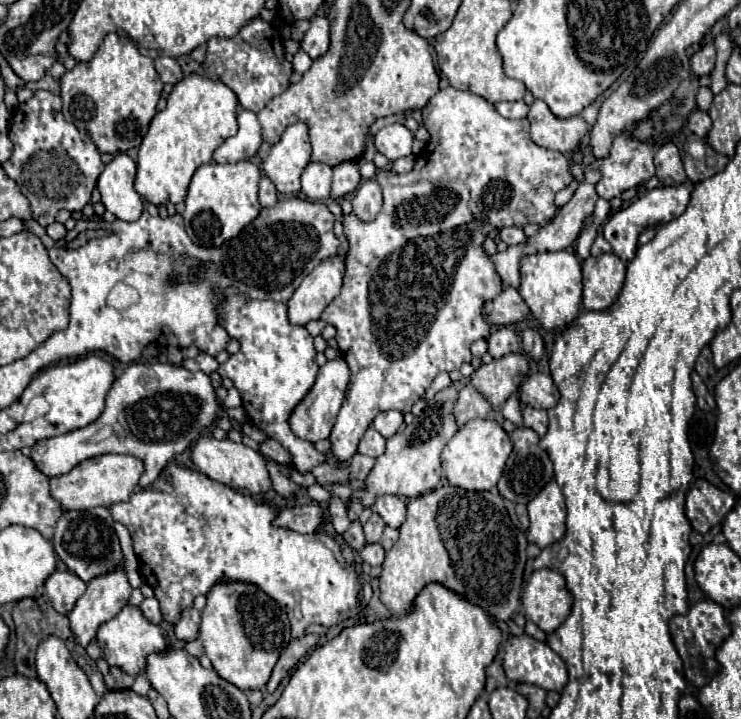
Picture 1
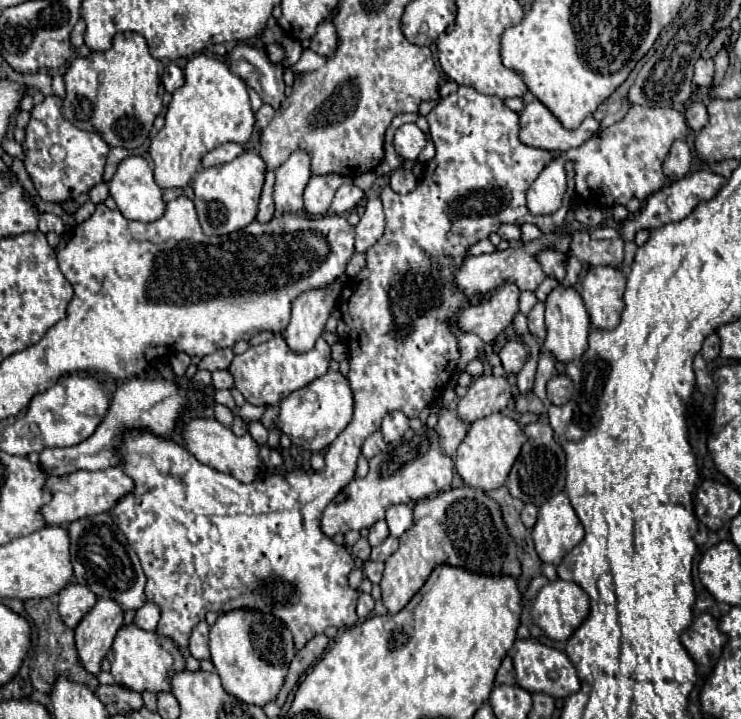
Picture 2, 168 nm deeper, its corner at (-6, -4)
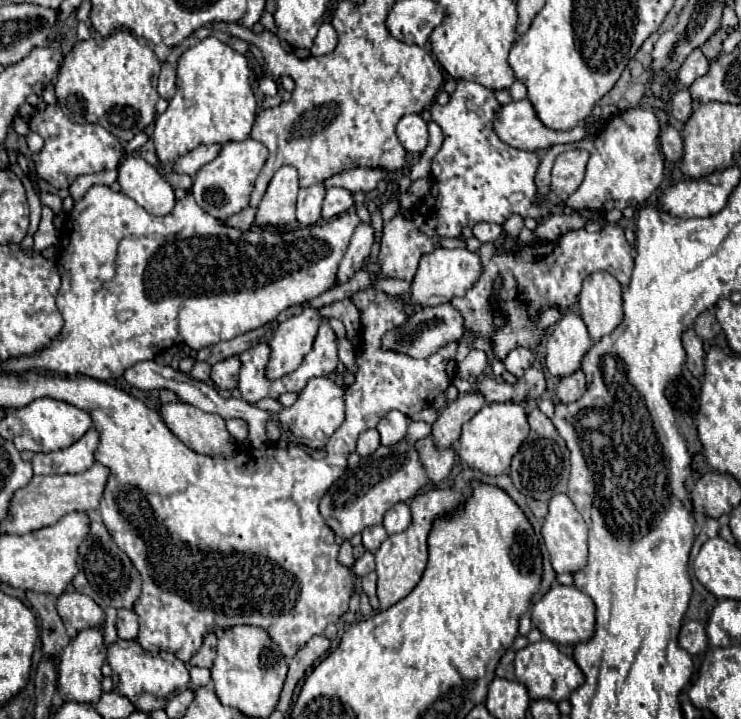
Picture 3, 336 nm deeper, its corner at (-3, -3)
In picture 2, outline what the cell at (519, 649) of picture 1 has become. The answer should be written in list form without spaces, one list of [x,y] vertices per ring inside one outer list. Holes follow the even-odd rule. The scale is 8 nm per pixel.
[[[517,640],[515,652],[513,652],[513,666],[515,666],[517,684],[523,690],[543,692],[543,694],[549,694],[553,698],[567,698],[567,696],[571,696],[579,690],[579,678],[577,678],[577,672],[573,668],[573,664],[569,662],[569,658],[563,652],[559,652],[555,648],[549,648],[541,642]]]

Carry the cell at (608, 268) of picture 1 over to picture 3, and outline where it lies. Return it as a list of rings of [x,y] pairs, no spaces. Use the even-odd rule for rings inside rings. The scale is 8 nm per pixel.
[[[592,273],[582,285],[578,307],[592,341],[600,341],[622,323],[624,311],[620,283],[610,273]]]

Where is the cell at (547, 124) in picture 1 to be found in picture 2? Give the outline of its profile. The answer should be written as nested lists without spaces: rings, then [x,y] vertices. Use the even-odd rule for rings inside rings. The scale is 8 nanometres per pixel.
[[[539,100],[527,104],[521,112],[521,142],[533,148],[543,148],[549,152],[565,152],[581,146],[587,138],[599,132],[599,122],[595,118],[585,118],[575,130],[563,128],[563,124],[543,106]]]

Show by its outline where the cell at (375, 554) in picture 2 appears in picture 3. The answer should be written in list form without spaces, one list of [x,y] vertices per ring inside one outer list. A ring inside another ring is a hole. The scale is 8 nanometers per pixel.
[[[366,551],[356,563],[354,563],[354,573],[358,575],[358,577],[364,577],[364,575],[368,575],[370,571],[374,571],[374,553],[370,553],[370,551]]]

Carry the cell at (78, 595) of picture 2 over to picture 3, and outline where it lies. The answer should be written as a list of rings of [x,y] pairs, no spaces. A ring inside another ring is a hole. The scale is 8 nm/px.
[[[62,593],[58,597],[58,613],[64,621],[68,637],[74,639],[82,629],[102,629],[104,609],[82,593]]]

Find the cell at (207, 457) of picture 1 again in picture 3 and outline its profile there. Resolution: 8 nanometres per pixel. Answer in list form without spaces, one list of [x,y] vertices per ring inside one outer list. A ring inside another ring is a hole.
[[[164,403],[160,415],[166,427],[190,449],[202,455],[226,455],[236,449],[236,441],[230,437],[222,417],[206,413],[190,403]]]

